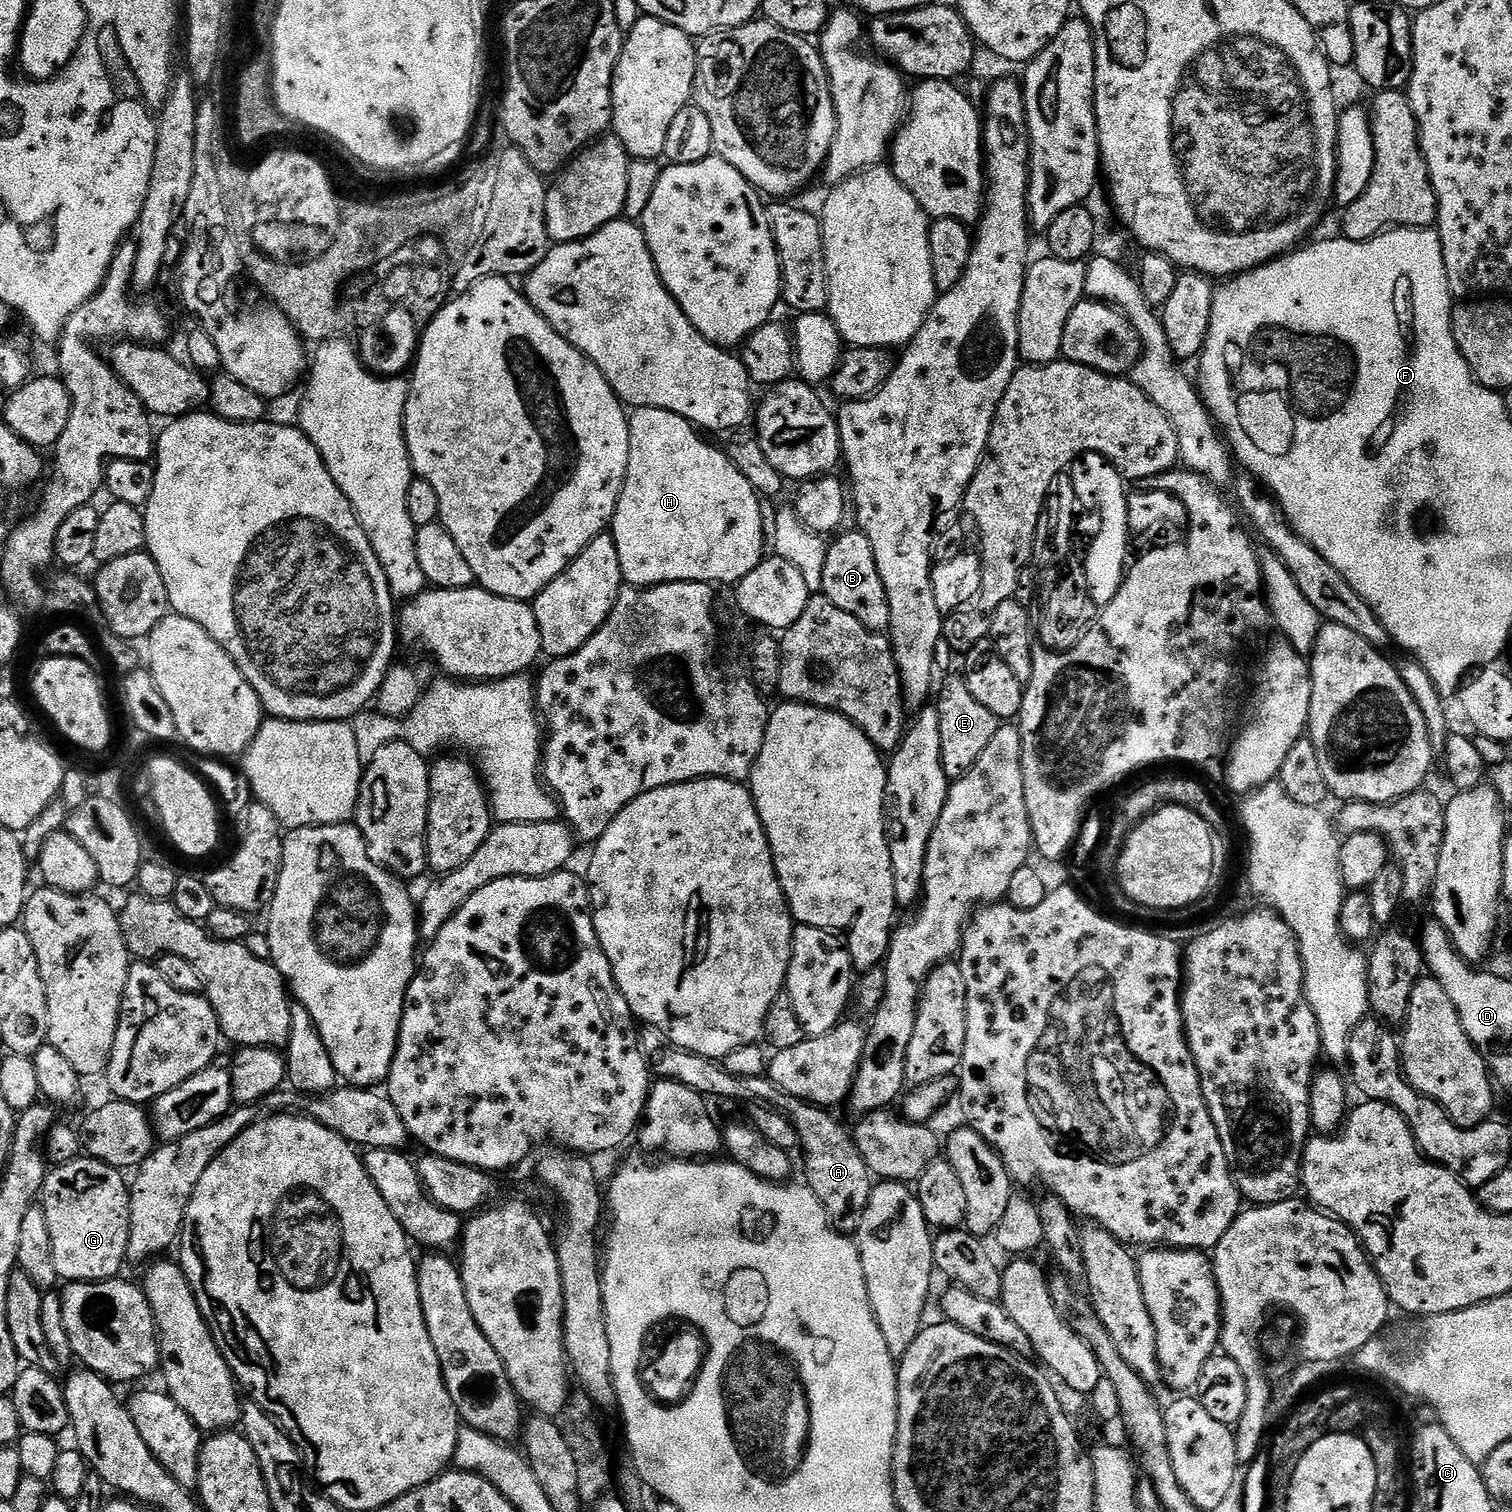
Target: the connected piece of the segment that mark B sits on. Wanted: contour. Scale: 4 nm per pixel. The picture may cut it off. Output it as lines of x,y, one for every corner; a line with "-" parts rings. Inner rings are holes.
859,530
843,532
835,537
836,541
828,544
820,592
830,602
834,602
838,610
854,614
862,626
872,632
884,632
890,622
890,604
886,598
886,588
882,586
882,576
878,574
878,564
874,562
870,538
866,538
866,534

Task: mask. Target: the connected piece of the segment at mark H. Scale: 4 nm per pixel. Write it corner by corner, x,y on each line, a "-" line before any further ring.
635,409
628,417
628,429
630,462
610,525
624,584
634,588
670,582
736,586
766,556
766,516
764,520
761,497
746,482
746,474
734,466
723,447
715,448
710,441
703,440
708,438
689,420
670,410

